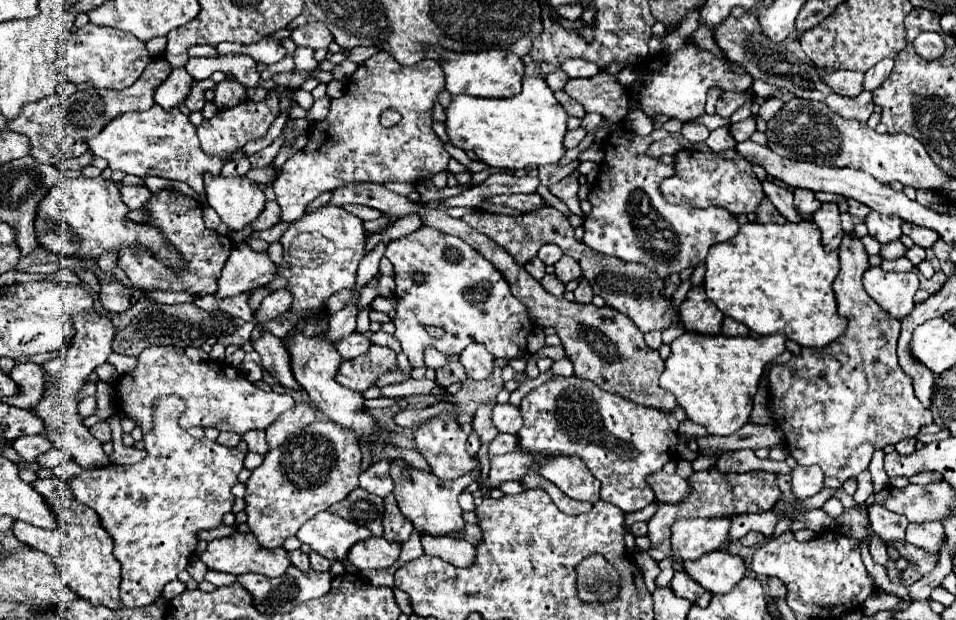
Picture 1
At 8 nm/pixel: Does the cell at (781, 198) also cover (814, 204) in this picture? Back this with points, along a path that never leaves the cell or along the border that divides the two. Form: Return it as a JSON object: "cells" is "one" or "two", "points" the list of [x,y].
{"cells":"two","points":[[792,188],[794,195],[794,208],[798,211],[798,214],[801,214],[804,218]]}

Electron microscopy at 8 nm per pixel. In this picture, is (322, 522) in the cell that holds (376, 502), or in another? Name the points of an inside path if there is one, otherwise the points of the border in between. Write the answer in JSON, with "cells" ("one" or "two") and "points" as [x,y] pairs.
{"cells":"two","points":[[327,510],[329,513],[340,515],[343,519],[348,519],[353,523],[357,523],[357,525],[364,525],[367,529],[371,530],[374,536]]}

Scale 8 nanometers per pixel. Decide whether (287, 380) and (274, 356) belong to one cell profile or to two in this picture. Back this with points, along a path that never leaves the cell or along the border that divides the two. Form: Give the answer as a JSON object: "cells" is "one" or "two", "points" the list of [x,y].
{"cells":"one","points":[[280,367]]}

